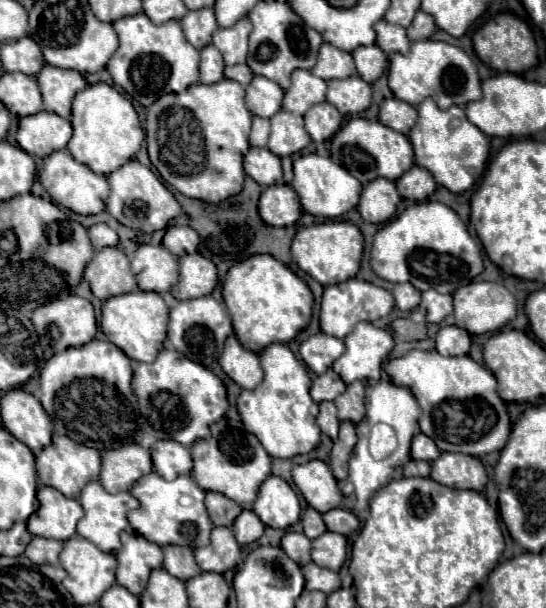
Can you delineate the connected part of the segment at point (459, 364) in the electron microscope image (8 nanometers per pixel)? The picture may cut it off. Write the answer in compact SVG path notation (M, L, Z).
M410 350L400 358L390 358L384 366L394 384L406 386L416 396L422 416L420 430L444 452L484 456L502 450L510 434L506 404L496 392L494 374L470 356L446 358L436 350Z

